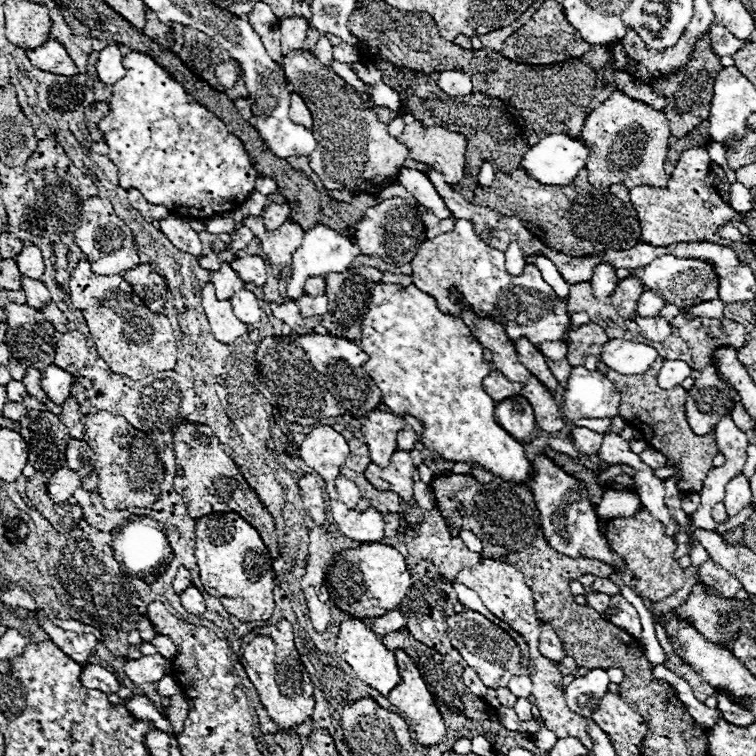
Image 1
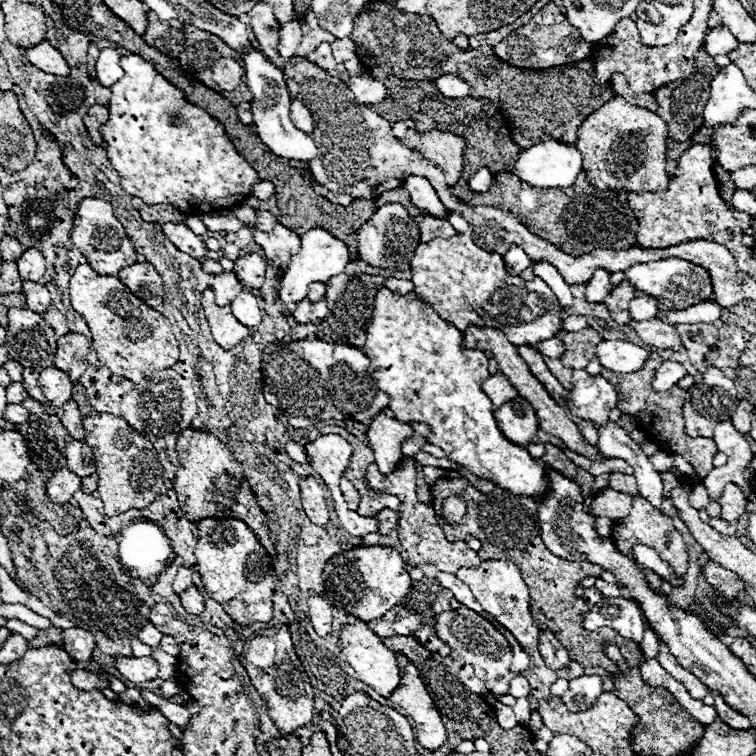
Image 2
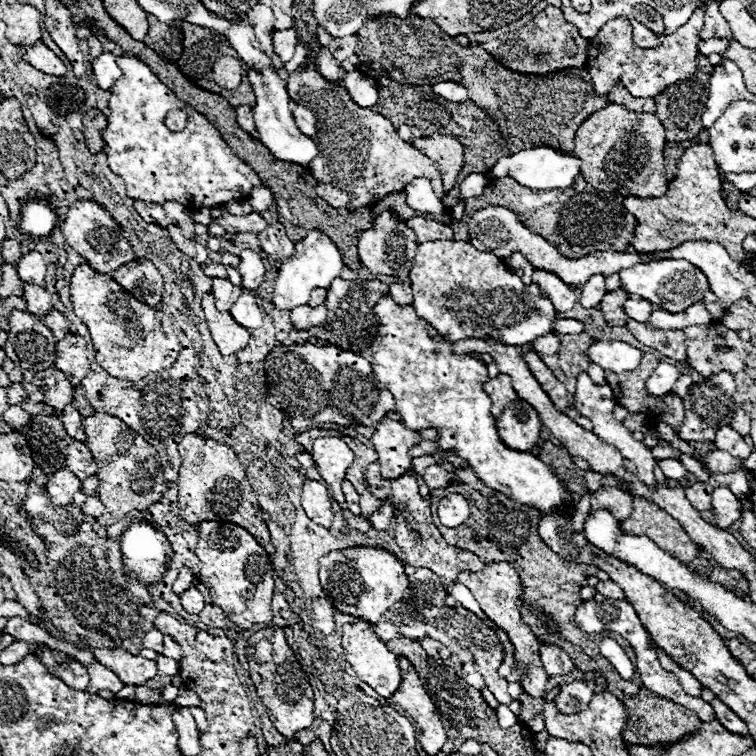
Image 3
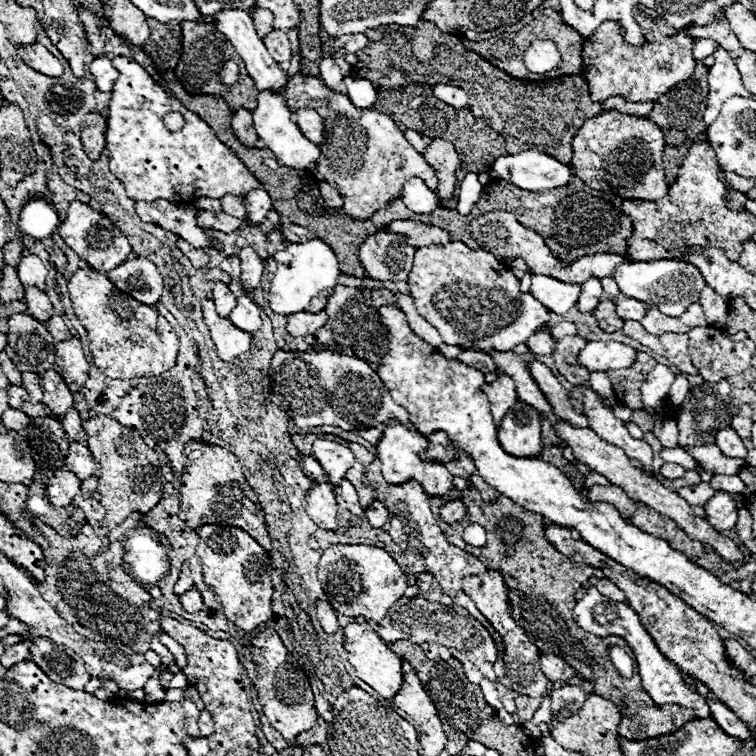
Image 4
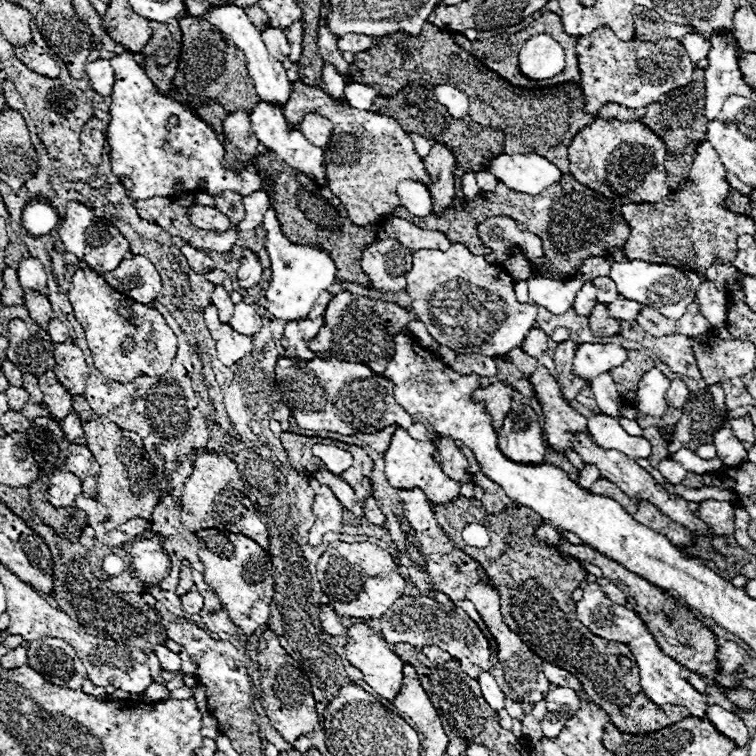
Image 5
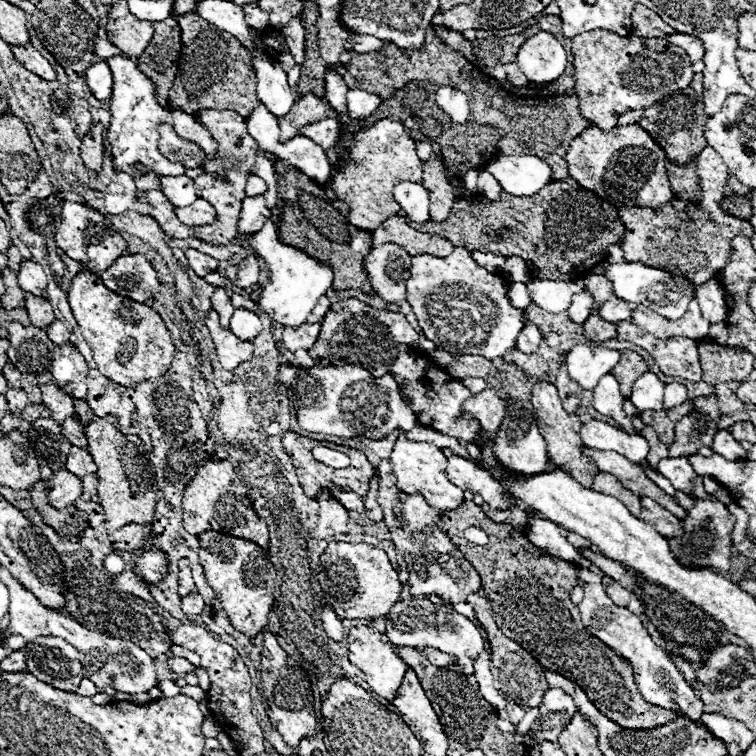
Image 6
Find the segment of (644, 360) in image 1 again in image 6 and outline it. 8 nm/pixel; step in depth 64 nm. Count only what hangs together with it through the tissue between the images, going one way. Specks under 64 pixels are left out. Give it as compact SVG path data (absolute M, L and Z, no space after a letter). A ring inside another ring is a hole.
M574 346L566 352L566 366L568 376L580 384L584 390L594 390L598 380L618 364L620 352L608 348L588 348L588 346Z

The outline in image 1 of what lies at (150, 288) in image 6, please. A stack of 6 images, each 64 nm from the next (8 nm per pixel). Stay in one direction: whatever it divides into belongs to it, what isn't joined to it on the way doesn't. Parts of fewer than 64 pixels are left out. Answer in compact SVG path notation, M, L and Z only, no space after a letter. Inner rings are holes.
M138 264L136 268L122 272L122 278L144 300L144 304L152 308L152 312L164 312L168 288L164 278L150 264Z

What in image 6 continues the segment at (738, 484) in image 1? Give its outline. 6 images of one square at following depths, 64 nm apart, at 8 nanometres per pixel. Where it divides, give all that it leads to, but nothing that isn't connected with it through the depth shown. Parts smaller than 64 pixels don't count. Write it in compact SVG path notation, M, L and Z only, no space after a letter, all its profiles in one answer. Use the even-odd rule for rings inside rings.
M696 500L694 506L688 510L686 518L680 520L680 524L684 528L682 536L668 538L670 550L680 564L688 568L712 568L716 572L726 572L730 568L730 534L734 528L734 518L722 502Z

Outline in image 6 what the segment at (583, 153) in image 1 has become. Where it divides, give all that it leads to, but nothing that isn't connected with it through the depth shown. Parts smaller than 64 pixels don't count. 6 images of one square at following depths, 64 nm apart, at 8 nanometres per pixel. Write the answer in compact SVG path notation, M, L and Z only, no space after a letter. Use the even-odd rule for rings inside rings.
M498 156L486 164L486 172L490 172L504 192L512 196L534 196L540 192L552 176L552 170L544 160L536 156Z

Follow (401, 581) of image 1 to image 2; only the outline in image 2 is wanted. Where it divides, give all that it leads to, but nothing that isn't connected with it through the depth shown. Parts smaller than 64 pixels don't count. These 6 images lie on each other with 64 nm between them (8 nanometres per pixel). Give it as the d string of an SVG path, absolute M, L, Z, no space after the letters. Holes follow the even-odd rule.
M358 546L354 550L334 554L324 566L322 580L324 592L332 606L364 622L372 622L384 616L384 612L400 604L400 600L410 590L410 574L404 570L402 556L386 546Z

